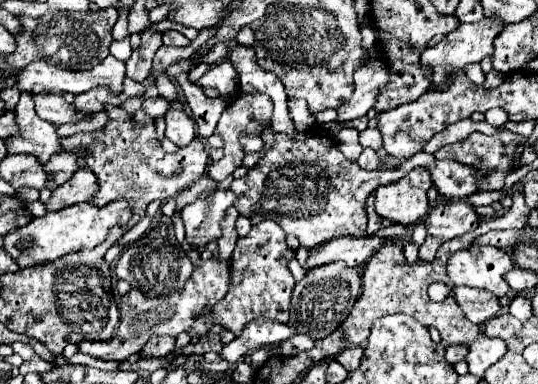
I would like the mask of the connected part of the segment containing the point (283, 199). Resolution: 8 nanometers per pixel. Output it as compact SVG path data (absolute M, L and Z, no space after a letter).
M315 126L313 134L297 132L295 138L287 134L275 134L275 144L259 158L247 176L233 180L231 192L237 194L233 206L241 216L251 218L261 214L263 218L277 222L285 234L293 234L305 248L327 242L337 234L363 238L367 236L365 200L369 194L377 190L377 186L397 182L417 166L431 172L433 184L445 198L467 198L469 194L477 192L479 174L475 170L469 170L469 166L461 166L453 160L435 160L433 154L425 152L415 154L397 168L377 168L367 172L357 162L351 162L343 156L333 136L323 134Z

